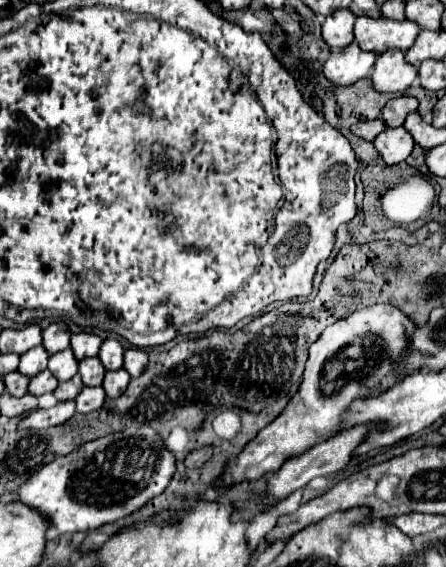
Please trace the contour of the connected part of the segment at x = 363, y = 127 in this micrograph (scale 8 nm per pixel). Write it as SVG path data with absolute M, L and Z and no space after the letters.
M375 118L375 120L365 120L365 122L359 122L359 124L351 126L351 132L355 136L365 138L365 140L375 140L377 134L381 134L385 128L387 128L387 124L381 118Z

